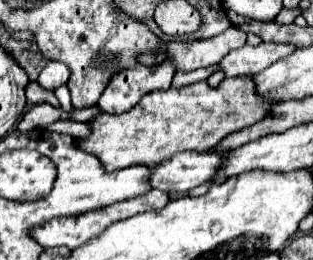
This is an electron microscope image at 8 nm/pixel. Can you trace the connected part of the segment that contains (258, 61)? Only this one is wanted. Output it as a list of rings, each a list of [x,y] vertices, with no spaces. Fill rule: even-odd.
[[[260,42],[258,46],[242,46],[238,50],[232,50],[222,62],[220,70],[226,72],[226,76],[242,76],[242,74],[258,74],[272,62],[278,62],[280,58],[286,58],[292,54],[296,46],[292,44],[274,44],[274,42]]]

